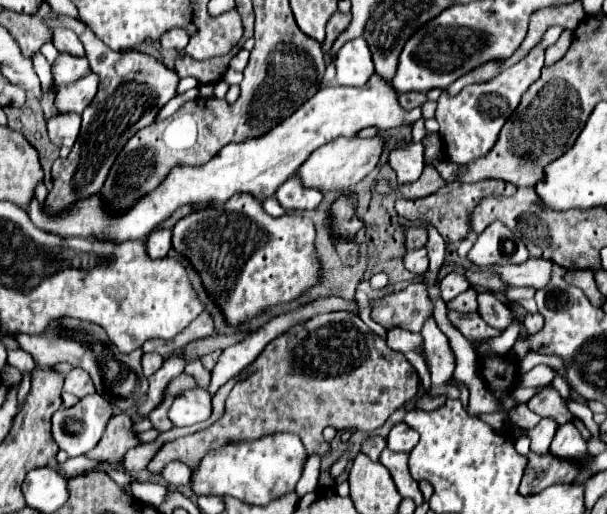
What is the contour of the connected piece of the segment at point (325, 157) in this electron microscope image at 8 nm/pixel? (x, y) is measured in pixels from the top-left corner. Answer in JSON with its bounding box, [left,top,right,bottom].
[300,135,382,191]

